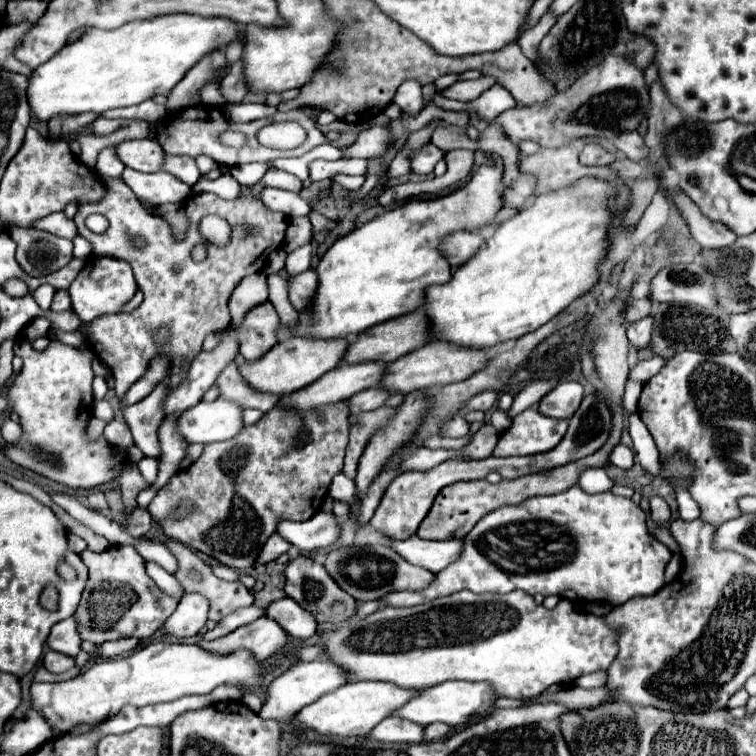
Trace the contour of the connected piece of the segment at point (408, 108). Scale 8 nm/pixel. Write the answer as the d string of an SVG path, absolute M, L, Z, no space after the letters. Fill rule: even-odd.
M414 79L404 81L396 95L394 95L394 103L408 115L418 115L424 107L424 99L422 99L422 85Z

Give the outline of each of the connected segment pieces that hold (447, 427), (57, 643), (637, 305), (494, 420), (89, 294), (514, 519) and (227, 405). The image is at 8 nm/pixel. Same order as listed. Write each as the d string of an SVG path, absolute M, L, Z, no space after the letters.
M455 415L450 417L448 421L444 422L440 428L440 435L442 437L461 438L469 435L470 423L467 422L465 417Z
M68 617L66 621L60 621L58 625L54 625L46 643L52 651L58 651L58 653L68 655L68 657L76 657L82 641L80 641L80 635L76 631L74 617Z
M640 299L640 301L632 301L630 307L628 307L628 313L626 313L626 325L632 325L634 321L650 315L650 299Z
M492 409L492 415L490 418L491 425L498 431L502 432L506 430L506 427L510 425L510 415L508 415L508 411L502 411L502 409Z
M92 255L84 269L78 273L78 277L72 281L68 287L70 299L72 299L72 309L82 321L92 321L104 313L118 313L122 307L134 297L138 285L134 281L134 273L130 263L116 259L116 257L100 257Z
M574 485L570 491L564 493L530 497L524 503L506 505L490 511L464 537L460 557L444 567L440 573L436 573L434 581L426 589L388 593L384 597L384 605L412 607L462 589L470 589L474 593L510 593L514 589L522 589L530 595L558 595L578 603L604 601L620 605L638 595L654 595L666 583L664 569L670 557L670 549L648 533L646 515L638 505L634 505L630 499L614 497L608 491L600 495L588 495L578 485Z
M218 397L214 403L202 401L194 409L188 409L178 417L176 429L180 437L188 443L214 443L226 441L242 429L242 409L232 401Z

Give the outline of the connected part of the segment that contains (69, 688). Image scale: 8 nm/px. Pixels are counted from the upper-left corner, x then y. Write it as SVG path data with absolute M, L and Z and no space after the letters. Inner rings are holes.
M152 641L150 645L134 651L130 657L116 661L100 661L84 669L78 677L60 683L32 683L28 709L40 711L50 729L68 733L72 727L86 723L96 725L112 717L130 703L136 707L174 701L184 695L204 695L214 687L230 683L240 687L258 687L262 681L260 663L250 659L246 651L232 655L206 653L198 645Z

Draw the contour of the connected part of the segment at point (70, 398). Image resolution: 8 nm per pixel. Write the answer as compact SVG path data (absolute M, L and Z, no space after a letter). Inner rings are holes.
M16 341L14 355L24 359L24 367L14 377L14 383L10 383L8 397L12 409L20 415L24 437L18 445L6 445L6 455L14 463L72 489L92 489L116 479L126 459L110 453L104 437L94 443L88 443L84 437L84 427L94 413L94 353L78 351L58 341L50 341L44 351L36 351L28 341Z

